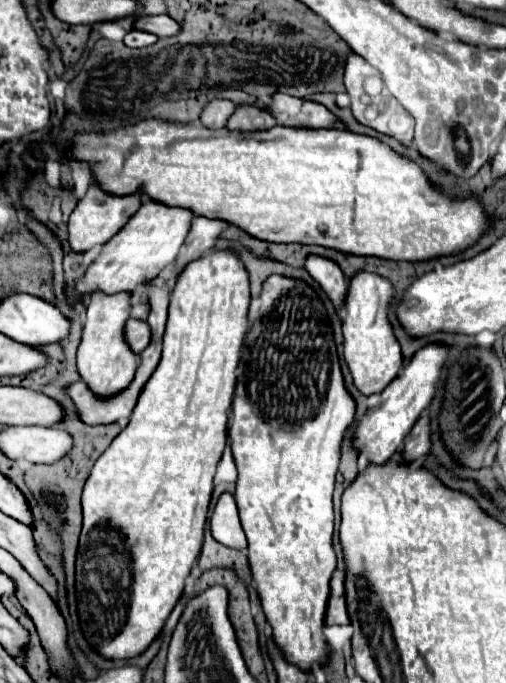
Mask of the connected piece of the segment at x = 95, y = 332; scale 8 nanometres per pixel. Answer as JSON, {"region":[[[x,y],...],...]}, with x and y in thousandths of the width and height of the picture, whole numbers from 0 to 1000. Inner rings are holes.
{"region":[[[184,428],[176,433],[164,495],[152,512],[152,539],[164,559],[172,559],[172,565],[196,580],[223,580],[243,568],[251,568],[251,562],[263,556],[267,539],[275,536],[275,521],[259,515],[259,507],[243,492],[247,471],[255,469],[255,454],[259,454],[259,428],[235,428],[235,430]]]}

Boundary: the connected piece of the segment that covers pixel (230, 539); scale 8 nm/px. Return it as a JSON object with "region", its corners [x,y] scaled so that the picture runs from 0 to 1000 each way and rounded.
{"region":[[[441,720],[429,732],[429,741],[417,755],[417,782],[449,802],[488,802],[488,788],[472,761],[468,738],[453,720]]]}

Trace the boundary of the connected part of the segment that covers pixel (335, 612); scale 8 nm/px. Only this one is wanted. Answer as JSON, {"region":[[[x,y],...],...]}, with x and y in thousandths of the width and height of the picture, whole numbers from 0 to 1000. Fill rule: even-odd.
{"region":[[[662,843],[658,846],[654,873],[650,873],[650,881],[646,881],[646,896],[642,896],[642,917],[690,914],[690,902],[686,902],[686,890],[682,890],[678,849],[682,849],[682,843]]]}

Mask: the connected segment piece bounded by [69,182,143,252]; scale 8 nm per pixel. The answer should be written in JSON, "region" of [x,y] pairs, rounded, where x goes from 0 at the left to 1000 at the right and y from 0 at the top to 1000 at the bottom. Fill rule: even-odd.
{"region":[[[180,266],[172,284],[152,296],[140,319],[136,319],[136,360],[148,369],[168,369],[192,357],[208,357],[235,340],[235,334],[259,319],[259,313],[279,302],[283,281],[263,281],[251,287],[231,287],[219,281],[208,281],[196,266]]]}

